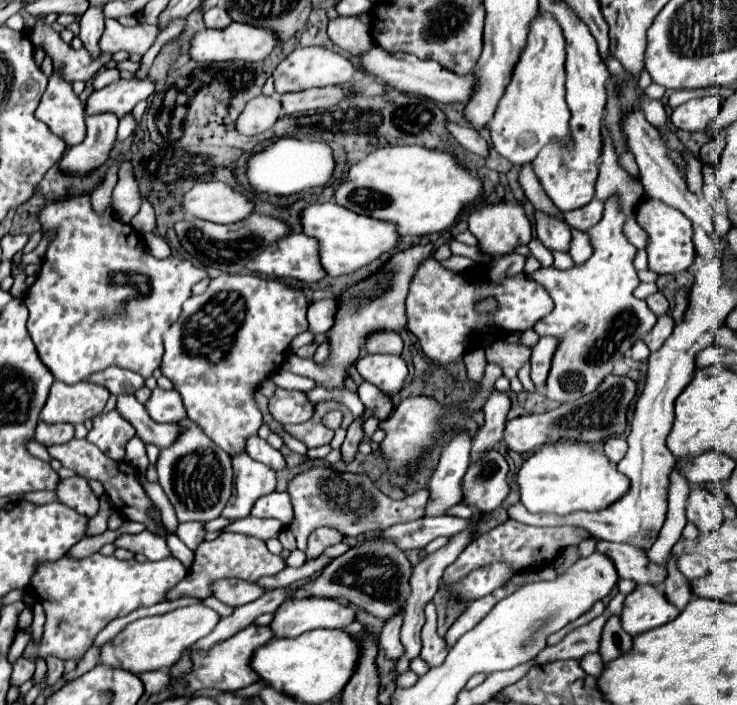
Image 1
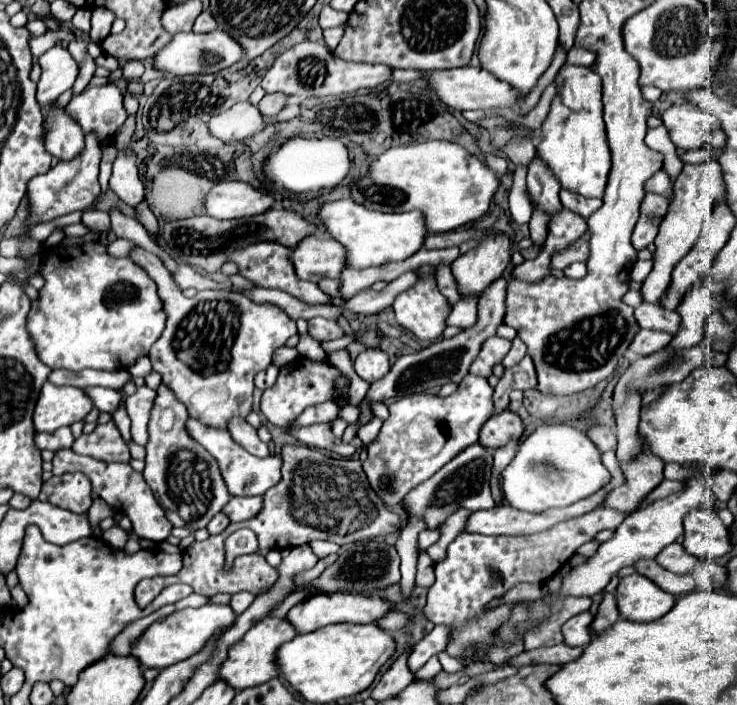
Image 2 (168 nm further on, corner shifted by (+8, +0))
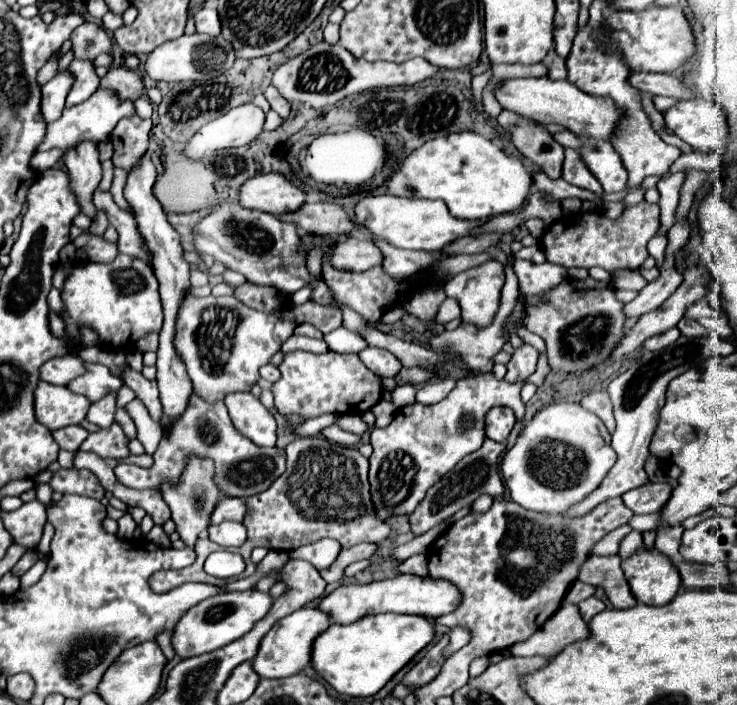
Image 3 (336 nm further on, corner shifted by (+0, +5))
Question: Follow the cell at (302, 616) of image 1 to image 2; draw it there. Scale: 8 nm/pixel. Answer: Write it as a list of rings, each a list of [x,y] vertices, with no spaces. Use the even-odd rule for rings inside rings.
[[[316,593],[300,603],[296,603],[286,619],[288,623],[296,629],[296,633],[310,633],[316,631],[320,627],[332,625],[332,623],[372,623],[376,619],[380,619],[384,613],[388,611],[388,603],[382,601],[380,597],[364,597],[364,595],[352,595],[352,593]]]

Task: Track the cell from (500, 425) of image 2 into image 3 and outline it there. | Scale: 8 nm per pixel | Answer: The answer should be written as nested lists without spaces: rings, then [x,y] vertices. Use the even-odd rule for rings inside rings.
[[[496,406],[486,416],[486,436],[494,442],[504,442],[514,428],[514,412],[506,406]]]

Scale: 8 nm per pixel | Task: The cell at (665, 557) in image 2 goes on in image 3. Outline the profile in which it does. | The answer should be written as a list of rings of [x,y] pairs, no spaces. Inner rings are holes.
[[[666,526],[656,536],[656,550],[666,554],[668,558],[678,558],[680,538],[682,538],[684,526]]]

